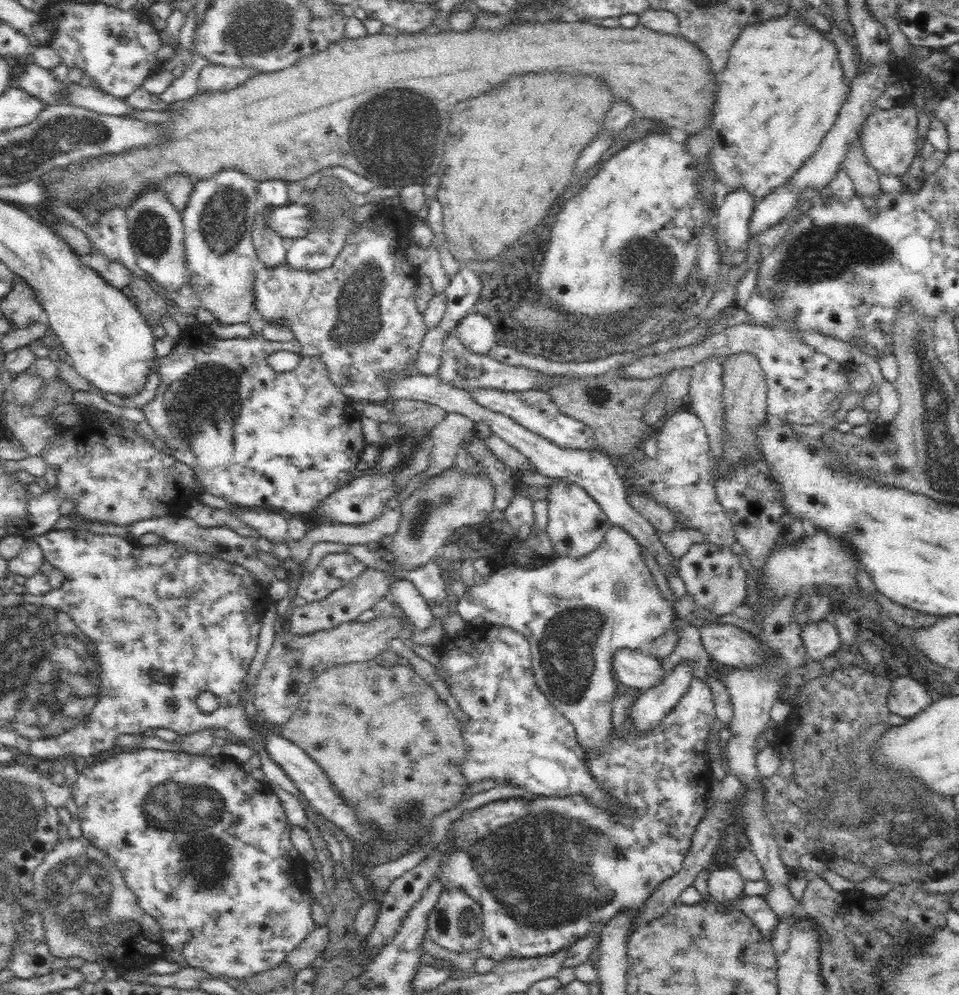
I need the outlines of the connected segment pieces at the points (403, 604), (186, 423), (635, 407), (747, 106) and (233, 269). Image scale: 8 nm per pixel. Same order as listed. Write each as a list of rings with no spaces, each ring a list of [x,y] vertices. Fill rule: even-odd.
[[[402,579],[392,589],[391,596],[394,597],[402,612],[409,616],[412,632],[424,634],[423,631],[434,624],[435,618],[428,608],[428,603],[411,580]]]
[[[200,323],[199,326],[190,326],[182,329],[180,339],[175,343],[170,354],[162,358],[156,358],[153,369],[160,377],[159,385],[154,398],[142,406],[145,421],[160,435],[168,441],[168,444],[177,452],[177,458],[182,464],[190,467],[196,479],[203,484],[207,491],[220,496],[230,502],[230,504],[240,504],[250,508],[269,508],[270,510],[280,510],[283,508],[299,517],[306,512],[318,510],[321,504],[334,491],[348,484],[348,478],[355,473],[355,466],[361,461],[362,453],[367,442],[362,434],[360,424],[360,414],[353,409],[352,400],[346,397],[344,391],[334,384],[330,369],[326,363],[315,354],[308,354],[302,350],[300,342],[290,340],[290,342],[272,342],[266,340],[260,331],[254,331],[248,338],[218,338],[216,334],[210,332],[210,326]],[[279,350],[289,350],[300,355],[300,361],[293,370],[278,372],[268,364],[268,356]]]
[[[612,372],[584,378],[548,377],[546,374],[537,373],[534,379],[536,384],[532,389],[546,393],[564,415],[581,420],[593,428],[596,440],[600,442],[601,447],[609,450],[610,456],[619,453],[630,456],[640,441],[656,431],[657,426],[652,428],[644,425],[643,409],[646,396],[656,390],[656,386],[666,379],[666,375],[648,380],[632,380]]]
[[[798,10],[798,16],[794,14],[782,14],[782,16],[774,16],[774,18],[766,18],[760,22],[748,22],[740,30],[740,34],[736,36],[734,44],[731,46],[727,68],[721,74],[722,88],[716,100],[716,112],[714,112],[714,120],[712,120],[712,136],[713,136],[713,149],[710,152],[711,161],[717,172],[717,178],[726,185],[728,188],[736,188],[736,186],[743,186],[754,194],[756,200],[766,196],[773,188],[780,186],[782,182],[786,182],[791,174],[794,174],[802,165],[804,160],[808,160],[816,146],[820,144],[822,138],[830,128],[832,128],[836,120],[838,111],[843,105],[843,102],[848,96],[850,87],[847,74],[842,60],[838,59],[838,48],[834,44],[834,40],[830,32],[820,28],[809,16],[807,10]]]
[[[226,166],[206,180],[194,180],[188,202],[181,210],[188,267],[200,287],[197,294],[216,316],[216,322],[222,320],[220,324],[246,323],[252,311],[251,287],[260,263],[250,230],[262,202],[259,184],[245,170]]]

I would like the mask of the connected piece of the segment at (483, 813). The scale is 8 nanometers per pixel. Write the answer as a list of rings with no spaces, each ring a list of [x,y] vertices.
[[[692,678],[689,688],[681,696],[679,703],[674,707],[674,710],[666,717],[666,720],[653,730],[651,733],[645,734],[639,738],[629,738],[625,736],[625,730],[622,735],[626,738],[626,742],[622,742],[614,734],[612,740],[612,748],[597,758],[594,754],[588,757],[588,765],[592,773],[596,775],[596,779],[600,783],[604,783],[607,788],[616,798],[619,798],[622,803],[628,805],[630,814],[626,816],[609,816],[606,812],[591,806],[582,797],[546,797],[540,796],[535,801],[527,801],[522,799],[501,799],[493,803],[489,803],[474,811],[474,814],[468,820],[460,823],[457,826],[456,850],[452,857],[449,858],[446,866],[439,872],[438,876],[448,881],[448,885],[454,885],[466,890],[476,902],[480,903],[483,918],[483,937],[478,946],[474,949],[474,954],[477,957],[485,956],[496,960],[498,964],[506,959],[516,958],[534,958],[538,955],[546,955],[556,950],[560,950],[562,946],[568,946],[572,942],[577,942],[584,938],[588,932],[593,931],[591,926],[596,921],[607,921],[618,908],[622,906],[631,906],[632,908],[641,908],[645,900],[654,893],[654,890],[665,880],[678,874],[684,862],[686,854],[691,847],[691,836],[697,829],[698,822],[705,812],[707,804],[706,794],[711,784],[712,771],[708,763],[708,754],[705,750],[705,741],[709,729],[715,721],[714,711],[714,692],[712,688],[704,682],[704,678]]]

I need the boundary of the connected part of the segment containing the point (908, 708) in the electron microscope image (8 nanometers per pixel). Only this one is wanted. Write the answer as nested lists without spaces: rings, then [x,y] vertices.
[[[908,673],[905,676],[895,676],[892,690],[887,697],[889,709],[906,719],[913,719],[923,713],[933,702],[932,692]]]

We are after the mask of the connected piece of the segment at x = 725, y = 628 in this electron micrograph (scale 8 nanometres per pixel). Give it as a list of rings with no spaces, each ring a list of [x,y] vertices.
[[[708,622],[697,627],[706,652],[714,659],[714,664],[746,664],[758,660],[760,645],[748,632],[732,624]]]

